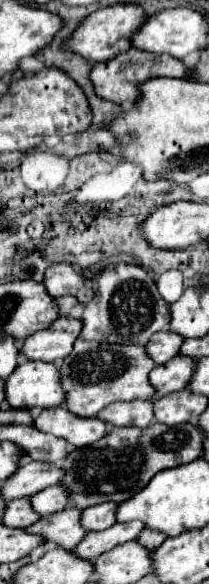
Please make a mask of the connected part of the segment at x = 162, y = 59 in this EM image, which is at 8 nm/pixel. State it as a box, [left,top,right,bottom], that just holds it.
[92,48,192,108]

